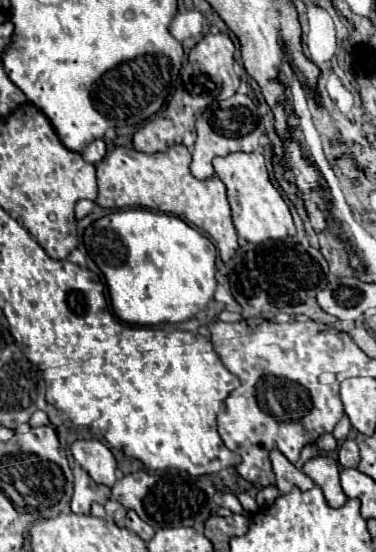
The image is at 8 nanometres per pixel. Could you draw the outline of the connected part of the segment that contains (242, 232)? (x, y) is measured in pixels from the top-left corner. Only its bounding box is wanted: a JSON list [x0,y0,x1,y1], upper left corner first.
[213,152,295,244]

